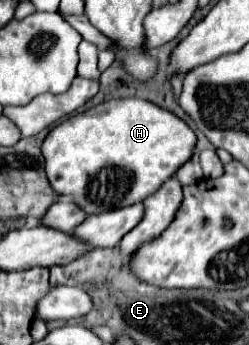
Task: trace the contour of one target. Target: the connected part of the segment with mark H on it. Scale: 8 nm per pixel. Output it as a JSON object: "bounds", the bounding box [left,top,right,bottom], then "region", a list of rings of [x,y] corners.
{"bounds":[43,97,197,215],"region":[[[125,97],[105,101],[59,123],[43,141],[43,155],[47,163],[47,177],[53,189],[57,193],[73,195],[73,201],[85,213],[95,215],[109,209],[135,205],[153,195],[169,177],[177,173],[181,165],[185,165],[193,157],[195,143],[197,135],[175,113],[139,97]]]}

